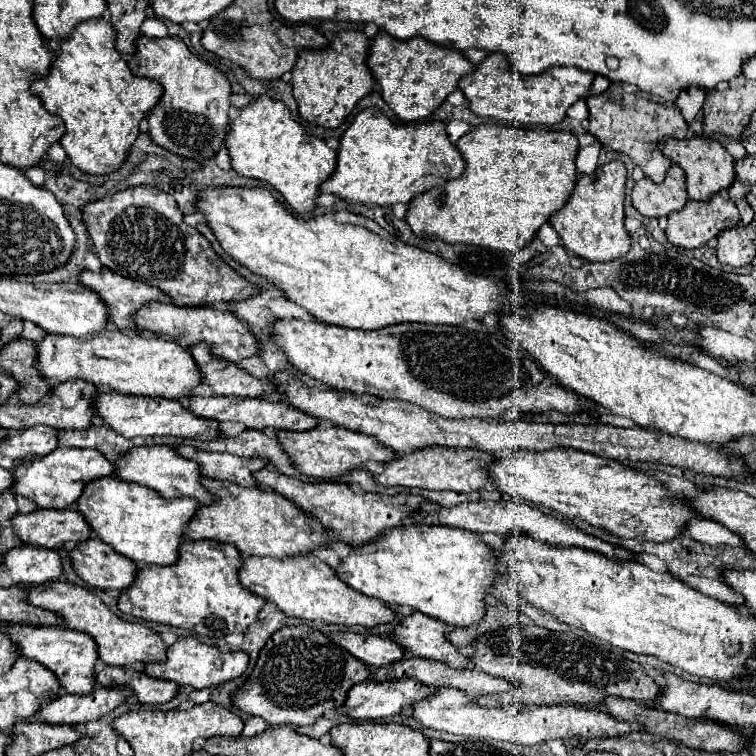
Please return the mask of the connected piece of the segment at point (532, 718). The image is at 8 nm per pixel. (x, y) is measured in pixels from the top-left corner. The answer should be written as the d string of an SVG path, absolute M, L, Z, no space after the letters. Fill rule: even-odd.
M437 688L431 696L413 704L413 718L425 728L443 730L451 734L463 734L471 738L493 738L513 744L533 746L549 738L561 738L569 742L585 742L587 738L609 738L629 732L637 732L639 724L617 722L613 716L601 712L599 708L585 706L527 706L515 710L513 706L483 708L471 704L471 698L455 688Z

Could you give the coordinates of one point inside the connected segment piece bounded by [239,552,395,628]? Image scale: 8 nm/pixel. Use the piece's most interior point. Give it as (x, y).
(302, 586)

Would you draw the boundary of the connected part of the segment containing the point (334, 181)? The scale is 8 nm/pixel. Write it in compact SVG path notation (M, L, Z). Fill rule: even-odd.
M365 108L353 118L347 132L343 132L337 150L337 168L333 176L321 184L321 192L335 194L345 202L361 202L361 204L377 204L377 206L393 206L397 202L407 204L417 194L423 194L433 186L445 184L447 180L461 176L463 168L465 168L465 160L455 148L455 144L449 142L443 122L435 120L435 122L417 122L417 124L393 124L379 108Z

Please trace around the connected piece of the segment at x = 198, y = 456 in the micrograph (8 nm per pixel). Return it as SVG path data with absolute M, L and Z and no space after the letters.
M185 444L177 446L175 450L183 458L197 462L203 476L215 478L215 480L227 480L239 486L257 486L253 472L267 466L267 460L263 458L241 458L235 454L219 454L219 452L215 454L215 452L205 452Z

